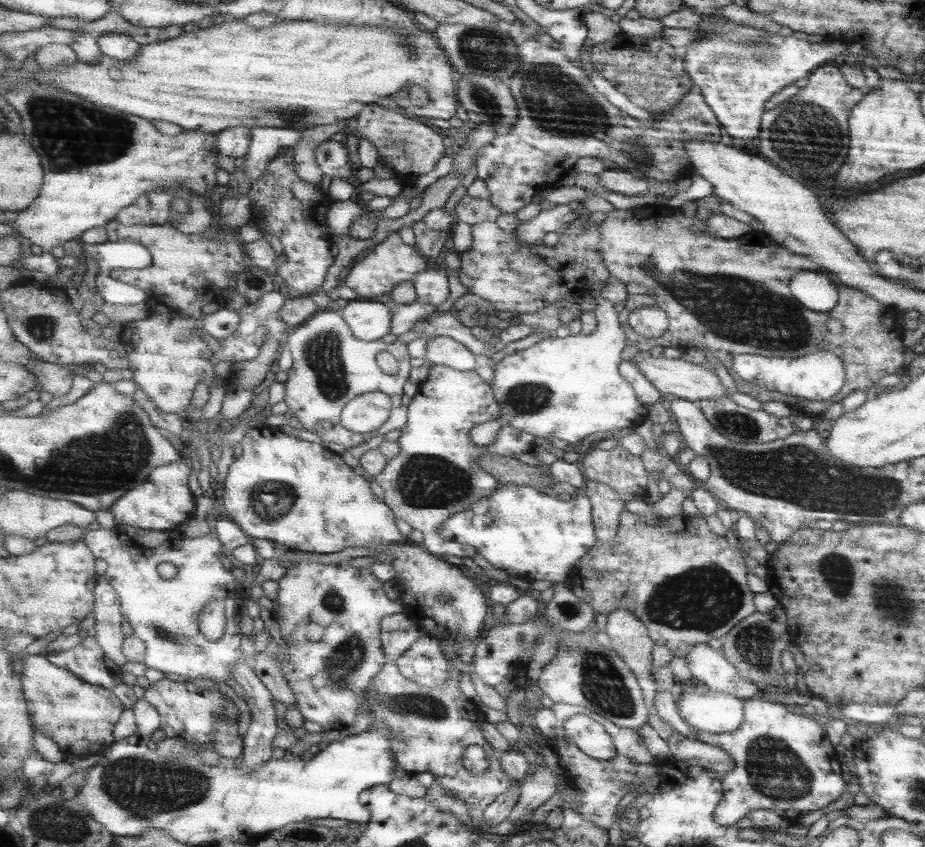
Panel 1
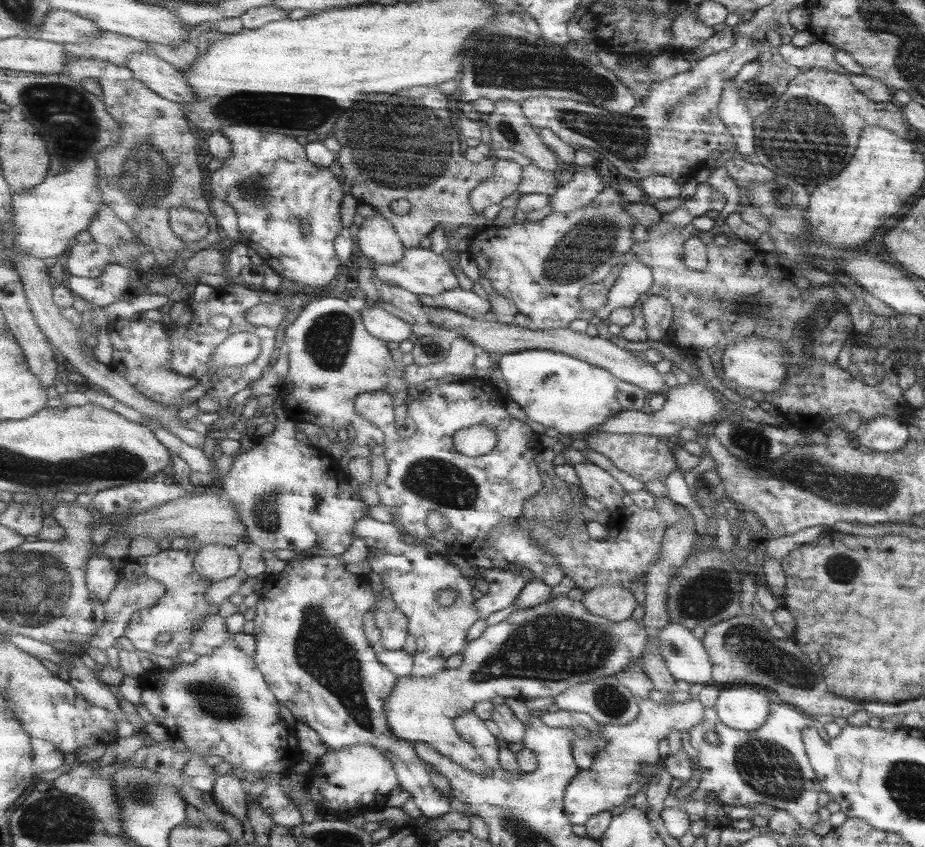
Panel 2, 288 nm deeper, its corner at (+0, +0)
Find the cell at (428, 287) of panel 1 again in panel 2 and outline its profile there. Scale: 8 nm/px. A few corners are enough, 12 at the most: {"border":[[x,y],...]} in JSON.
{"border":[[455,288],[435,300],[445,310],[485,318],[489,300]]}

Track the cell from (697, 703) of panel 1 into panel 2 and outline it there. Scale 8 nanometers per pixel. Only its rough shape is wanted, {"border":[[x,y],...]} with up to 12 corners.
{"border":[[743,686],[721,690],[713,708],[725,726],[753,732],[773,700]]}

